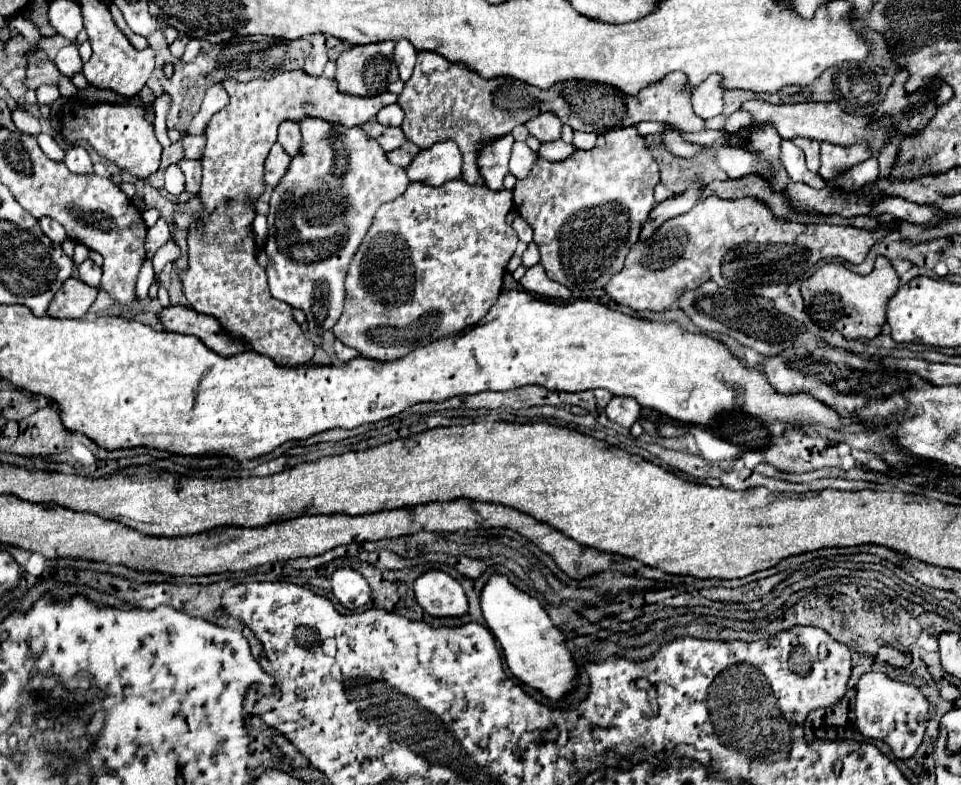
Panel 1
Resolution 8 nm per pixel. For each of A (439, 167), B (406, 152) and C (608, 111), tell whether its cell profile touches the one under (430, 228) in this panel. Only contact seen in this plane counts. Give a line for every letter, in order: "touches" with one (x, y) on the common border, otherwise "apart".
A: touches (435, 185)
B: apart
C: touches (471, 185)

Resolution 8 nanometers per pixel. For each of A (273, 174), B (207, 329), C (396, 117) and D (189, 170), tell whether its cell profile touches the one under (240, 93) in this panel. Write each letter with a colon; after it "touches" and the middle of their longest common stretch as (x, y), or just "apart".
A: touches (265, 162)
B: touches (220, 326)
C: touches (382, 107)
D: touches (201, 176)

